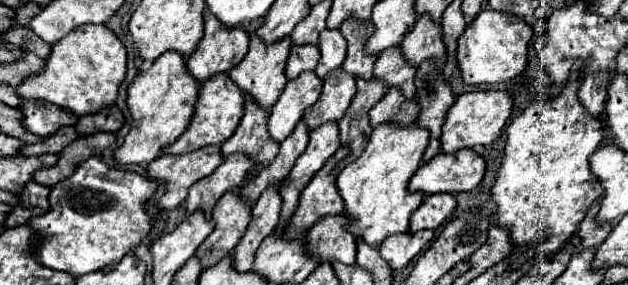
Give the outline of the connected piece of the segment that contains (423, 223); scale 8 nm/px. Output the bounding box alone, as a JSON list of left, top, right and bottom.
[410,192,456,232]

